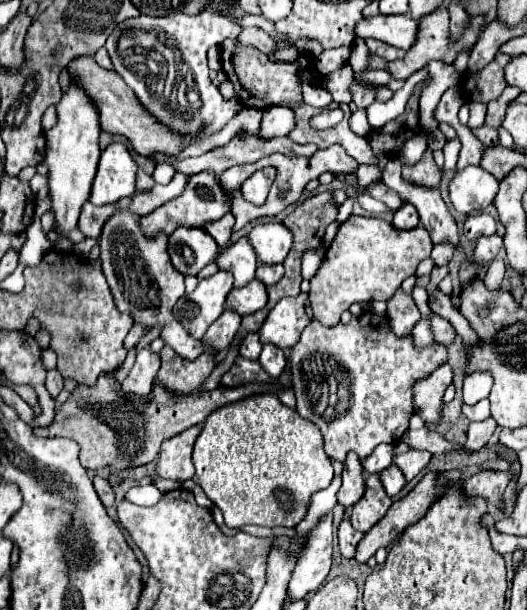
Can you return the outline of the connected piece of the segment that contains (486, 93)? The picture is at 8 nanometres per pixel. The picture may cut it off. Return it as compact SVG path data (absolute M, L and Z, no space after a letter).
M497 52L493 62L489 62L481 72L467 76L463 80L463 88L465 88L467 98L469 98L471 92L473 92L473 100L483 102L483 104L499 98L503 88L507 86L505 76L503 76L505 66L501 62L509 62L509 60L511 60L511 56Z

